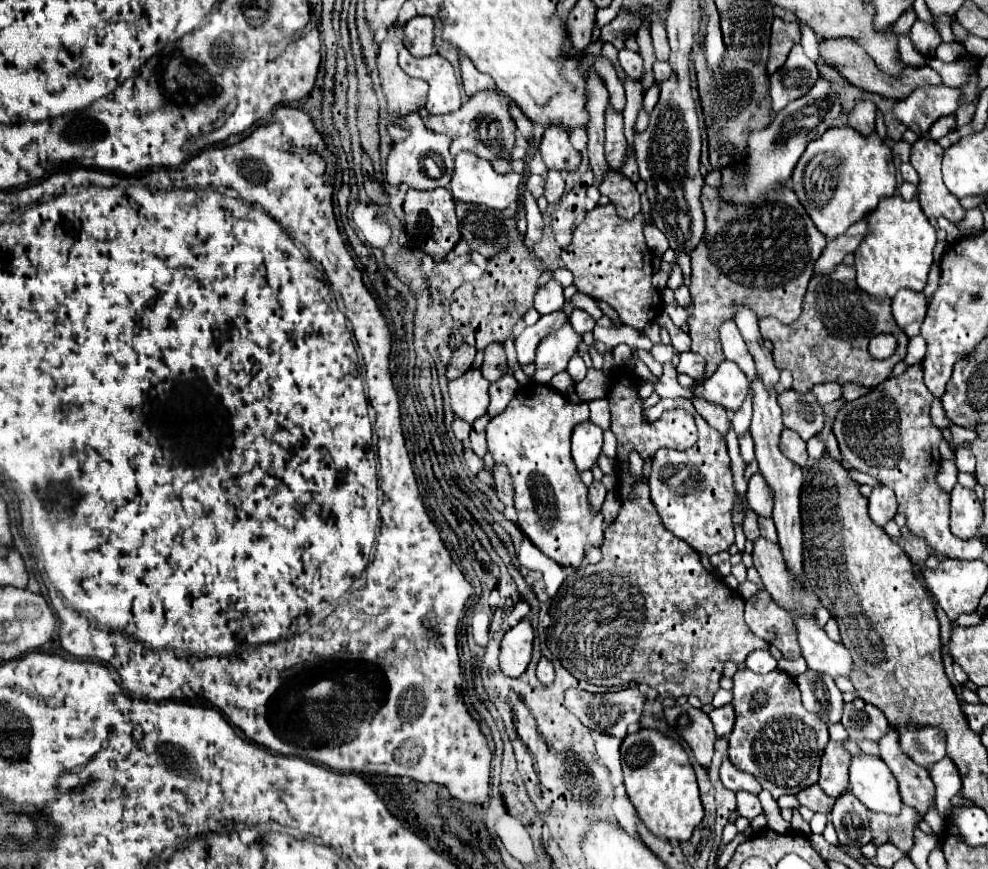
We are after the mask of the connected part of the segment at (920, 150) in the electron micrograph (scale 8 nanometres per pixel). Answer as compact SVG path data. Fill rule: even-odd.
M921 137L913 149L911 149L911 165L915 167L915 171L919 173L919 189L917 189L917 199L921 203L921 209L927 217L945 217L949 219L951 223L961 223L965 219L965 209L961 207L959 199L955 195L951 195L951 191L947 191L947 187L943 185L943 179L941 179L941 155L943 155L943 149L937 141L929 139L929 137Z

